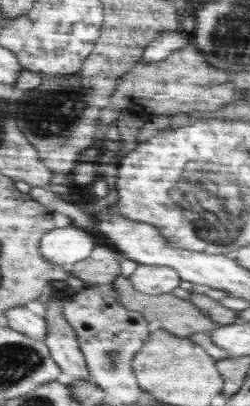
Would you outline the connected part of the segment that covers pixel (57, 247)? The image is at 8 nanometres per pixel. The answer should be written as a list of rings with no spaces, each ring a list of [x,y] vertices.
[[[75,226],[55,228],[40,238],[39,250],[50,264],[58,264],[65,270],[87,258],[98,245],[99,237]]]

